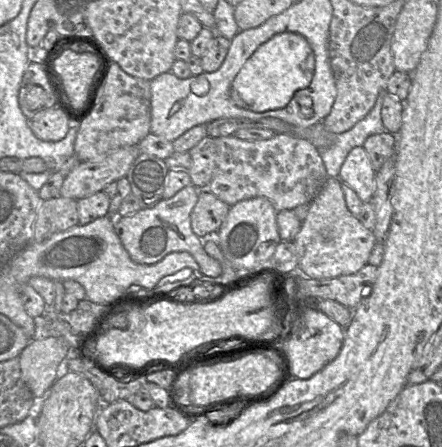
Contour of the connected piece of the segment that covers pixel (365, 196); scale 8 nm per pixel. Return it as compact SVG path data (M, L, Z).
M363 146L354 147L343 162L339 179L351 187L363 203L372 201L376 171Z

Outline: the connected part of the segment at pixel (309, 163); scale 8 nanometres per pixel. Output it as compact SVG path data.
M288 134L244 141L234 136L216 138L216 167L208 190L230 206L255 197L271 201L277 212L310 204L328 179L319 150L309 141Z

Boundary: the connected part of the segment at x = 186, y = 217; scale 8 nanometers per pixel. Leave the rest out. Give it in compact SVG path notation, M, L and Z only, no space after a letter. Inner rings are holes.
M189 185L172 198L162 199L155 206L142 208L134 214L114 219L114 229L130 258L144 265L153 265L173 252L189 252L198 263L201 272L209 277L222 273L219 261L212 258L204 249L204 242L191 228L191 213L198 201L199 190Z

